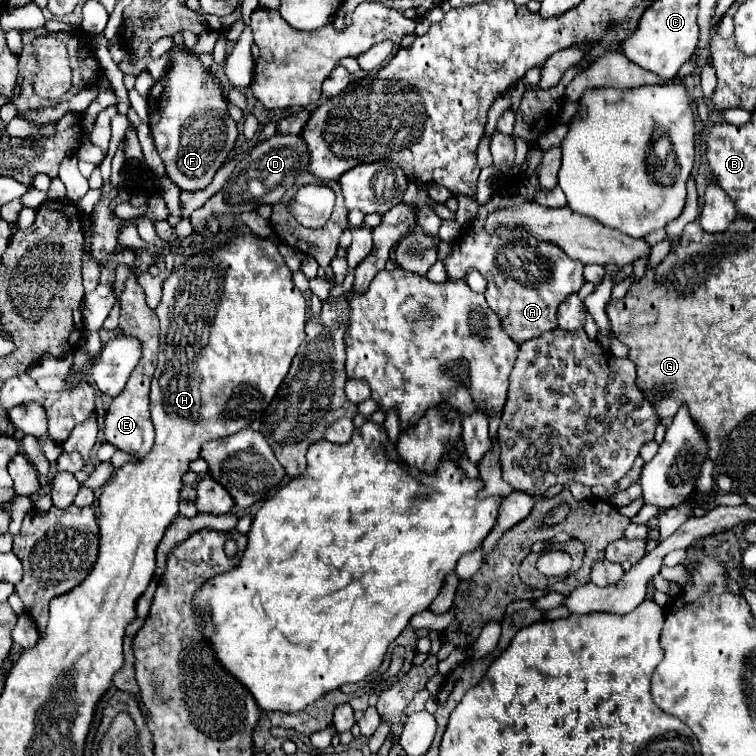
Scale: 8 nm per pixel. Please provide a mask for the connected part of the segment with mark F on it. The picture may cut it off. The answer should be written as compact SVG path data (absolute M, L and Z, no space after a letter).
M171 47L171 67L149 91L149 127L167 177L183 191L205 189L237 139L237 123L227 113L219 77L187 47Z

